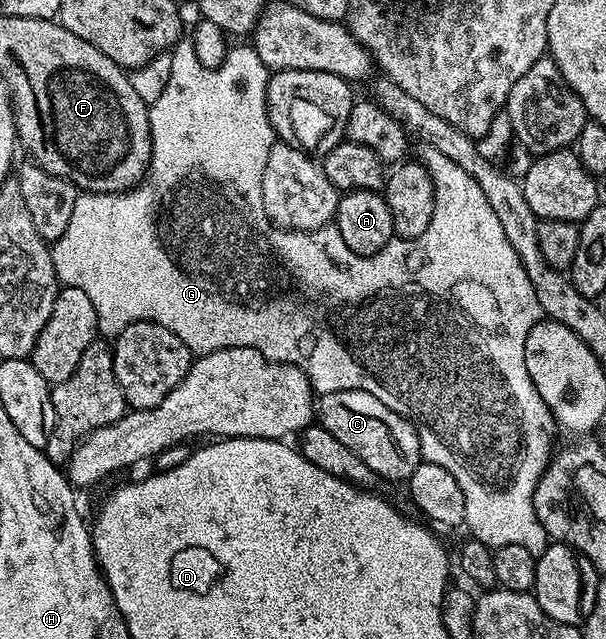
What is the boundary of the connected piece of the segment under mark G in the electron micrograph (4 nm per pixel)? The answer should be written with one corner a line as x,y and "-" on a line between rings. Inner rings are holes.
181,40
173,47
171,60
171,77
169,85
163,88
163,96
149,106
149,126
153,130
153,155
145,171
145,177
131,190
118,190
115,194
78,193
75,200
75,212
71,216
71,224
67,224
67,232
52,243
53,263
57,273
57,281
62,287
74,286
83,288
87,296
91,296
91,304
95,304
97,313
97,329
102,335
116,336
136,322
154,322
165,326
183,344
187,344
190,355
200,356
222,350
228,346
246,346
255,348
268,362
285,362
289,366
297,366
309,377
309,383
318,395
339,392
340,390
362,390
371,392
391,412
399,412
399,416
412,422
421,445
421,457
431,464
439,464
459,480
459,488
463,488
463,500
467,500
465,526
472,537
477,538
490,548
503,544
520,544
533,555
542,554
551,539
545,533
543,524
535,516
535,488
539,484
541,474
549,467
555,453
553,446
553,430
558,429
557,419
547,408
547,404
539,396
531,376
527,372
525,345
527,336
536,322
542,321
541,305
535,296
535,288
531,288
531,280
503,232
499,224
499,216
495,216
495,208
483,196
483,188
475,184
455,160
443,156
436,147
417,142
415,150
416,161
429,170
433,178
435,192
435,208
431,216
431,224
427,224
427,232
414,238
394,237
377,254
371,257
359,256
343,244
343,236
339,236
336,225
330,224
321,230
286,230
284,226
276,226
269,221
267,208
263,204
263,168
267,168
267,155
275,141
273,125
269,119
269,79
271,72
259,60
252,45
235,45
228,51
221,67
204,67
195,54
192,41

